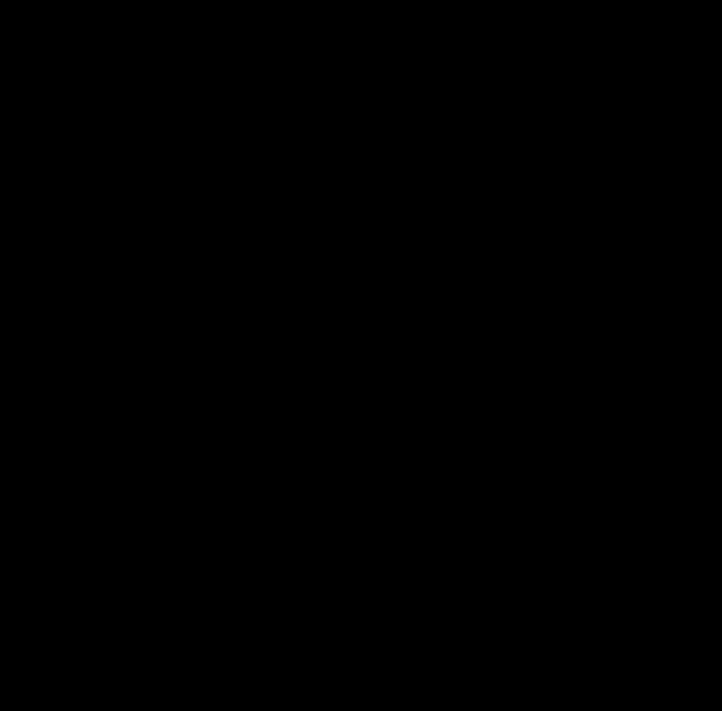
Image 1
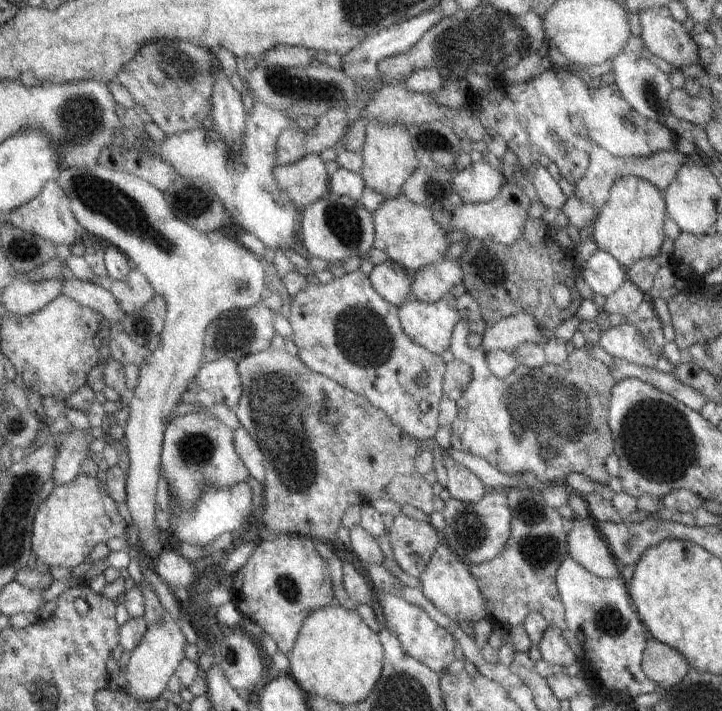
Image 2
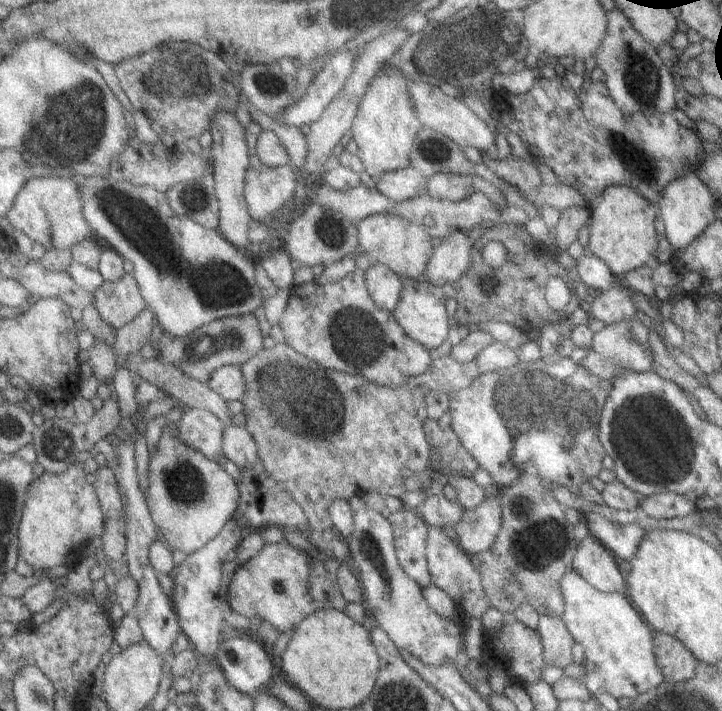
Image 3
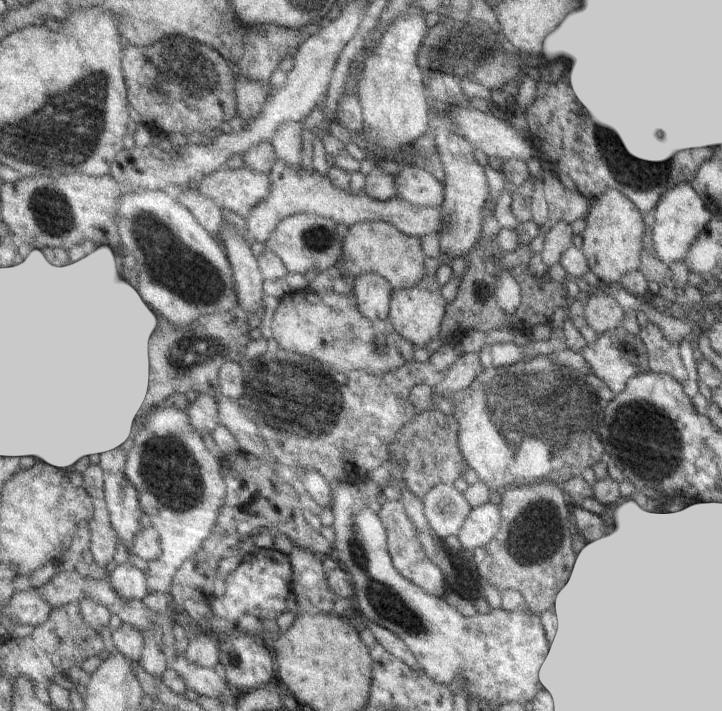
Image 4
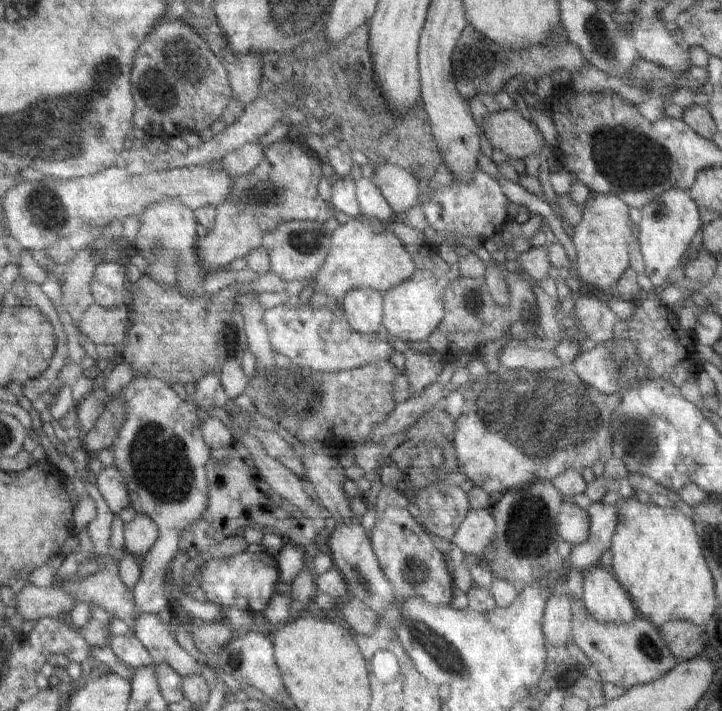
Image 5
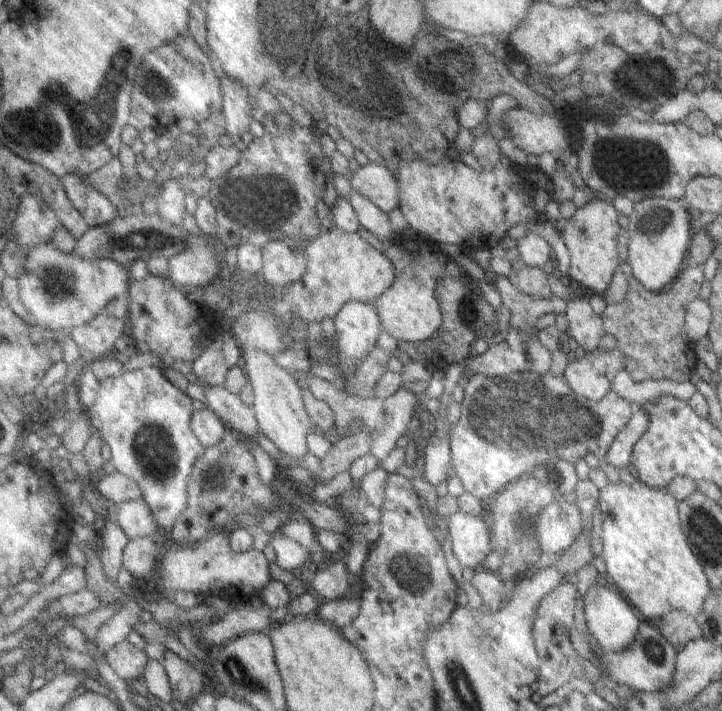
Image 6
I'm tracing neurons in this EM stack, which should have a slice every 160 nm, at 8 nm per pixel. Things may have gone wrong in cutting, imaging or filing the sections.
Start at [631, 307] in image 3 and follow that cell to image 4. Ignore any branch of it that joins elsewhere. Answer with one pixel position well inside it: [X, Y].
[602, 313]

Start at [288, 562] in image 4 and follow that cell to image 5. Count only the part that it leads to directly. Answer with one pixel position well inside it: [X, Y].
[250, 581]

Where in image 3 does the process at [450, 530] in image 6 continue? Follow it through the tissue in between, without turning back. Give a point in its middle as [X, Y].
[478, 528]

